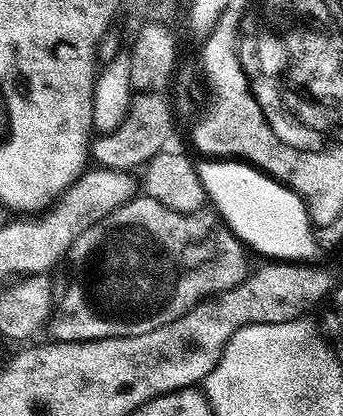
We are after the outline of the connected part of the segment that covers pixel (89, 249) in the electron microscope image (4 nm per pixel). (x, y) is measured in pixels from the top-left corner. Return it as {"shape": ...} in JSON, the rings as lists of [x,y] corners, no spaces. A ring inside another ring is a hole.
{"shape":[[[143,193],[138,197],[131,198],[125,204],[121,204],[115,210],[107,212],[103,219],[97,220],[83,232],[77,234],[75,238],[79,243],[76,243],[75,240],[71,243],[75,249],[75,255],[67,252],[65,256],[65,264],[67,264],[65,283],[71,287],[71,291],[67,291],[67,299],[57,299],[57,307],[67,311],[67,315],[63,315],[63,319],[67,319],[67,323],[49,323],[49,331],[59,331],[58,342],[60,343],[80,343],[90,339],[112,339],[113,337],[137,337],[141,333],[149,333],[149,329],[157,329],[177,317],[181,317],[186,311],[202,303],[204,299],[210,299],[211,296],[217,295],[225,289],[233,289],[233,285],[245,281],[249,274],[249,266],[247,267],[248,248],[240,242],[238,236],[227,227],[221,218],[214,214],[211,214],[212,216],[207,214],[186,215],[179,213],[161,205],[161,201],[150,199],[146,193]]]}

